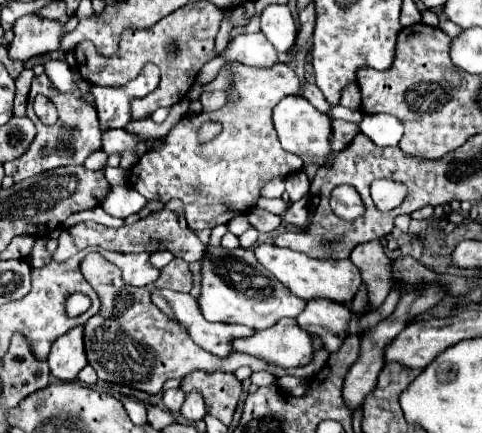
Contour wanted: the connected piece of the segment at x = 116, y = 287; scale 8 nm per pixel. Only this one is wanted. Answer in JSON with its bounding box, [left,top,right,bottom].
[81,253,329,395]

